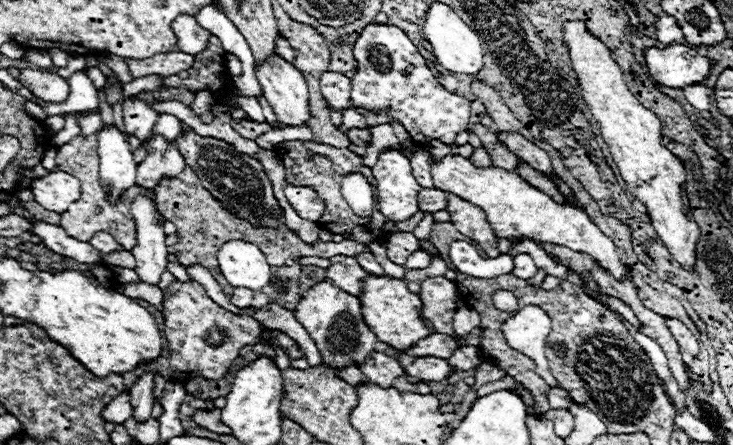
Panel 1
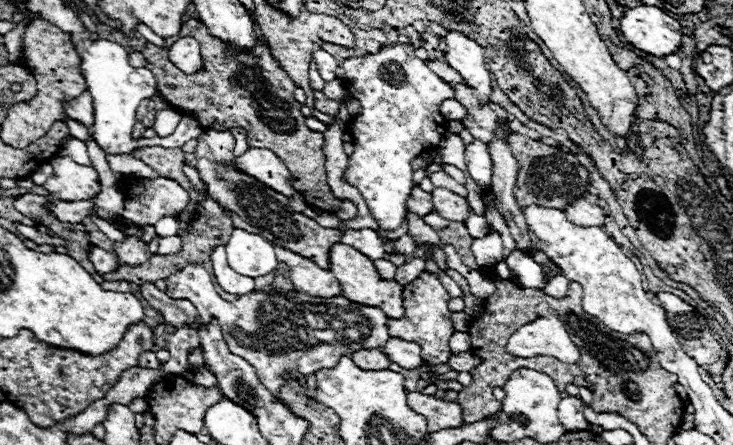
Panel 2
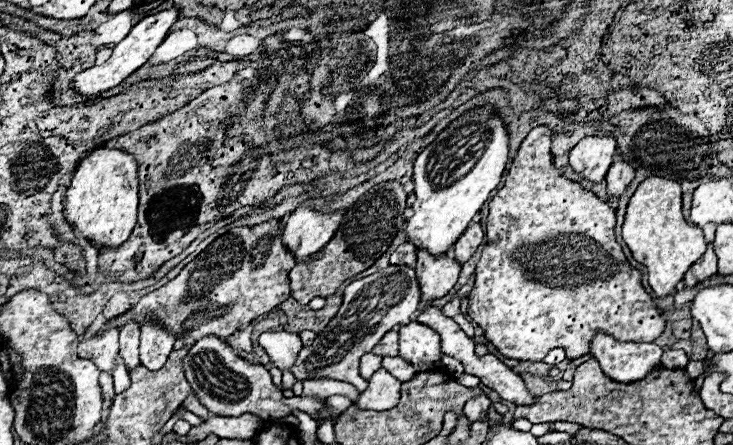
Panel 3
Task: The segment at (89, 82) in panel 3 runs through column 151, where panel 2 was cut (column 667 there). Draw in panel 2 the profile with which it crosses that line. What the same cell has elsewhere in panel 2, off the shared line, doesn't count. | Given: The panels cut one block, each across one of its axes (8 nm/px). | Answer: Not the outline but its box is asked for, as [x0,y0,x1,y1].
[620,6,682,58]

